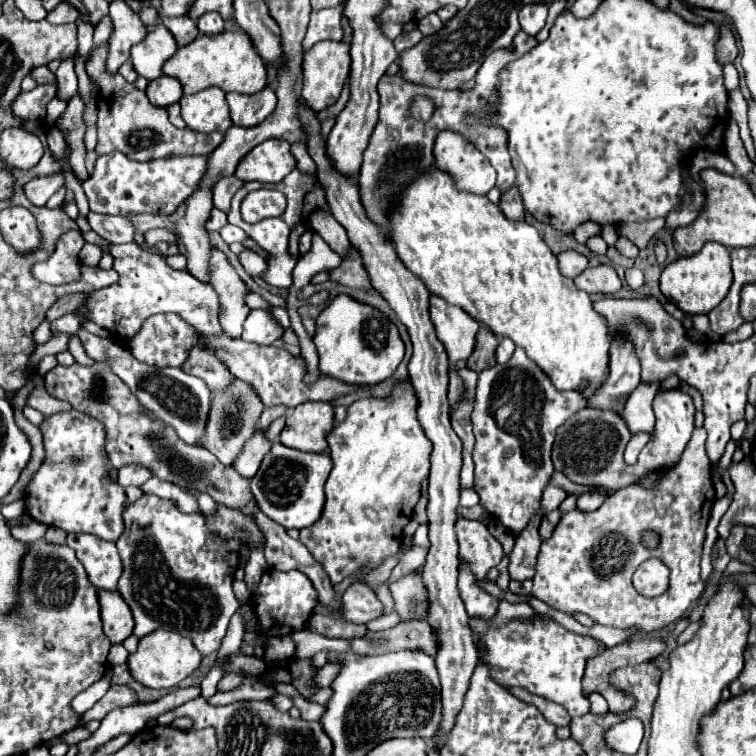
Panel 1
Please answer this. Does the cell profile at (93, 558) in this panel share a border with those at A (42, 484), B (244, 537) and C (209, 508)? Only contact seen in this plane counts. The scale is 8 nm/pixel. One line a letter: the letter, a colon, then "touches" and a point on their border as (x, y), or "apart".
A: touches (94, 535)
B: touches (121, 564)
C: apart

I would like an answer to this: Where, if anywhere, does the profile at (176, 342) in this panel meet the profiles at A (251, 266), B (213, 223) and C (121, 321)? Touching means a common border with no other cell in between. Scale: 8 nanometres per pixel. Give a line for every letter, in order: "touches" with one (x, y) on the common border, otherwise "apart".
A: apart
B: apart
C: touches (168, 312)

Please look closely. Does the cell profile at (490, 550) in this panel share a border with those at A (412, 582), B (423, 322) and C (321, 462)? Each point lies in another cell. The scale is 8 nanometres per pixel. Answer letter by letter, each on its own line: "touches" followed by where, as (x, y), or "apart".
A: apart
B: touches (457, 540)
C: apart

